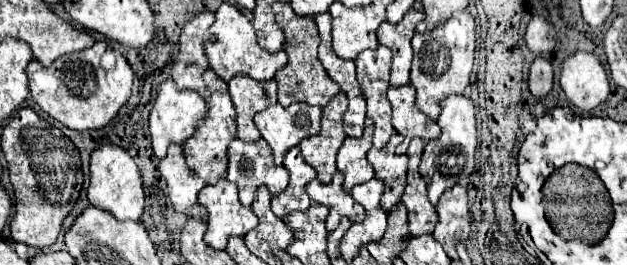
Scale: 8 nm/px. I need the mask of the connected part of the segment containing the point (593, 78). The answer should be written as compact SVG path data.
M584 51L568 57L562 63L560 85L570 103L574 103L584 113L602 105L610 95L608 75L602 63Z

